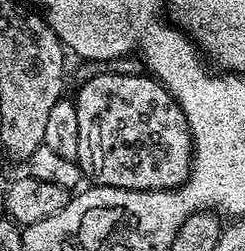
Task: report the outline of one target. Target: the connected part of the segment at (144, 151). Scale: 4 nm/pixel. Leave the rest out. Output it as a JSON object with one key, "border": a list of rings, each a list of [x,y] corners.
{"border":[[[99,72],[91,76],[73,96],[79,130],[79,159],[84,177],[92,176],[98,186],[121,190],[172,191],[182,187],[191,173],[191,131],[181,106],[154,76],[126,76],[123,72]]]}

